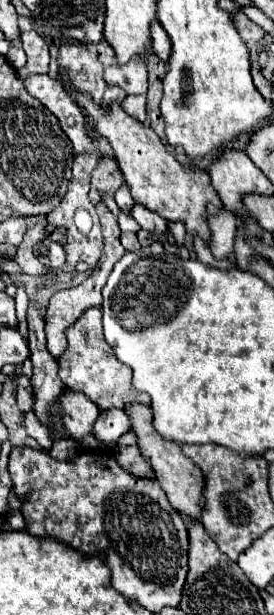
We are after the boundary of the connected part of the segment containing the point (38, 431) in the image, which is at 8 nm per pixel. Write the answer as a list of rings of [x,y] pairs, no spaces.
[[[27,412],[27,414],[25,414],[25,428],[27,428],[27,434],[29,434],[31,438],[35,438],[41,448],[49,450],[49,448],[55,444],[53,436],[51,436],[53,430],[49,430],[49,426],[41,424],[41,422],[35,418],[33,412]]]

